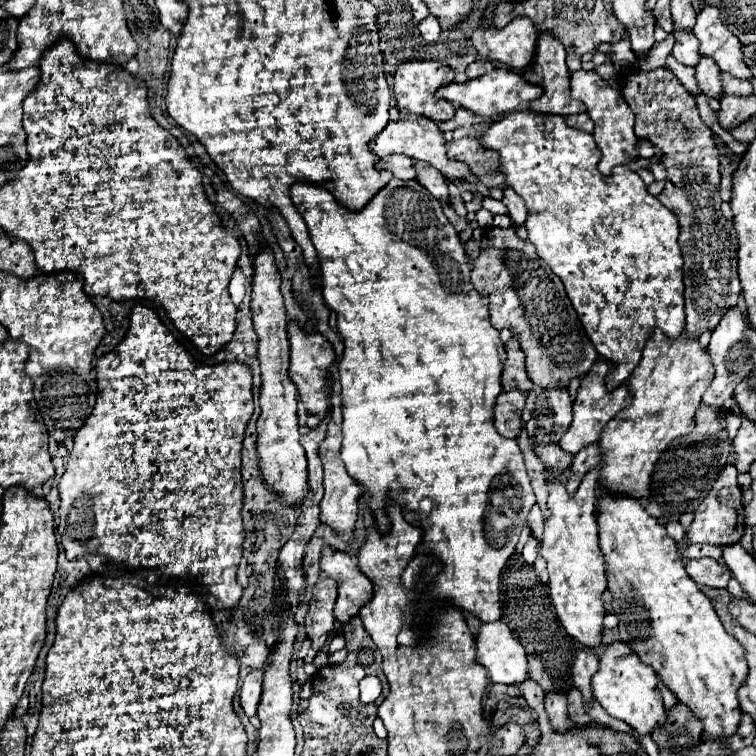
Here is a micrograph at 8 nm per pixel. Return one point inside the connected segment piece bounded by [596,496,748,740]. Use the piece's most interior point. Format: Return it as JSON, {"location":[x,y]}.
{"location":[670,624]}

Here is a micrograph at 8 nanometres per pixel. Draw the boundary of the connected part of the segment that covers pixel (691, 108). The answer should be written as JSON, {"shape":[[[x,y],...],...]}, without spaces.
{"shape":[[[668,68],[646,72],[646,76],[642,72],[624,76],[624,100],[636,114],[636,136],[644,140],[660,138],[650,140],[664,152],[662,164],[668,170],[666,188],[658,200],[680,222],[678,244],[684,256],[686,332],[698,338],[716,328],[720,316],[738,304],[742,292],[736,272],[738,236],[734,224],[720,210],[718,148],[714,146],[712,130],[700,120],[694,96]]]}

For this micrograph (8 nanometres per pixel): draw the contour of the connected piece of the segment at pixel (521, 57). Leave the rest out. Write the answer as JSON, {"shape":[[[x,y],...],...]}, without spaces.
{"shape":[[[516,18],[502,30],[494,26],[476,28],[470,42],[484,60],[498,60],[510,68],[524,70],[528,64],[532,64],[532,56],[536,52],[536,36],[538,32],[532,20]]]}

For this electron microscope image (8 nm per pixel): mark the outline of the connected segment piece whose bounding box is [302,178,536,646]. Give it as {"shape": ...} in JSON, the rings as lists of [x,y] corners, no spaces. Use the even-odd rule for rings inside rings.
{"shape":[[[392,178],[392,182],[386,188],[382,188],[368,202],[368,206],[360,212],[350,212],[350,210],[342,208],[334,200],[332,194],[320,192],[320,202],[316,202],[316,206],[306,202],[306,210],[302,216],[308,226],[310,240],[318,252],[320,272],[322,272],[322,294],[324,294],[326,304],[332,306],[332,310],[338,314],[338,332],[344,342],[344,356],[338,362],[338,378],[342,384],[340,394],[342,394],[342,406],[344,406],[342,408],[342,412],[344,412],[344,428],[342,428],[342,432],[344,432],[344,442],[342,442],[344,466],[346,466],[348,474],[362,486],[362,492],[370,494],[368,508],[370,508],[376,528],[380,532],[384,532],[384,534],[390,532],[390,518],[386,514],[388,502],[396,502],[402,508],[404,518],[412,526],[418,526],[424,530],[422,544],[418,546],[418,552],[412,558],[410,568],[404,570],[402,582],[404,582],[404,588],[408,588],[410,608],[406,612],[406,622],[398,636],[398,642],[404,646],[422,644],[428,638],[428,630],[430,630],[428,624],[432,620],[434,608],[442,608],[442,606],[456,606],[462,612],[474,614],[476,618],[480,618],[480,622],[496,622],[502,616],[500,574],[516,550],[518,534],[524,528],[526,516],[528,516],[530,508],[536,504],[536,500],[534,500],[534,492],[530,486],[530,478],[524,468],[524,458],[518,448],[518,442],[502,438],[494,428],[494,404],[496,404],[496,396],[502,392],[500,372],[504,370],[506,350],[500,342],[500,332],[494,330],[488,320],[488,300],[484,296],[480,296],[470,284],[470,264],[468,264],[468,258],[460,244],[458,232],[452,228],[452,224],[444,216],[442,204],[422,184],[418,184],[416,180],[398,180],[398,178]],[[424,498],[432,500],[430,512],[424,512],[420,508],[420,502]],[[434,560],[444,564],[442,570],[430,580],[430,584],[424,586],[422,594],[416,594],[416,586],[424,572],[424,564],[430,564]]]}

